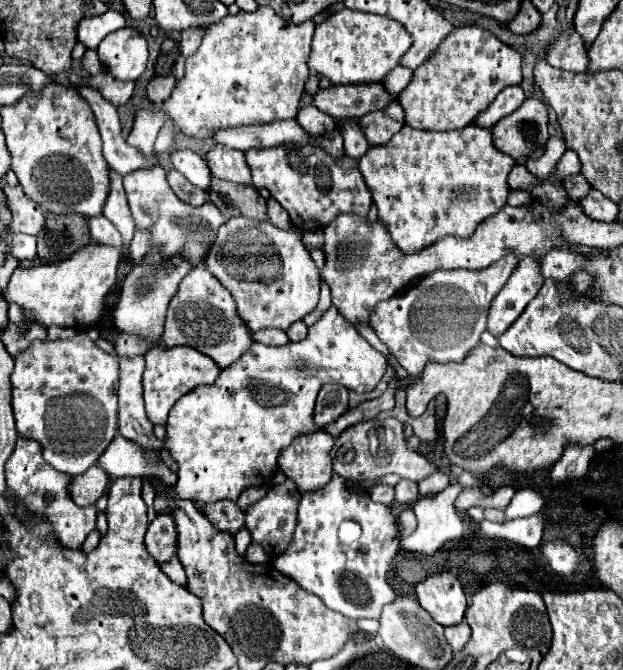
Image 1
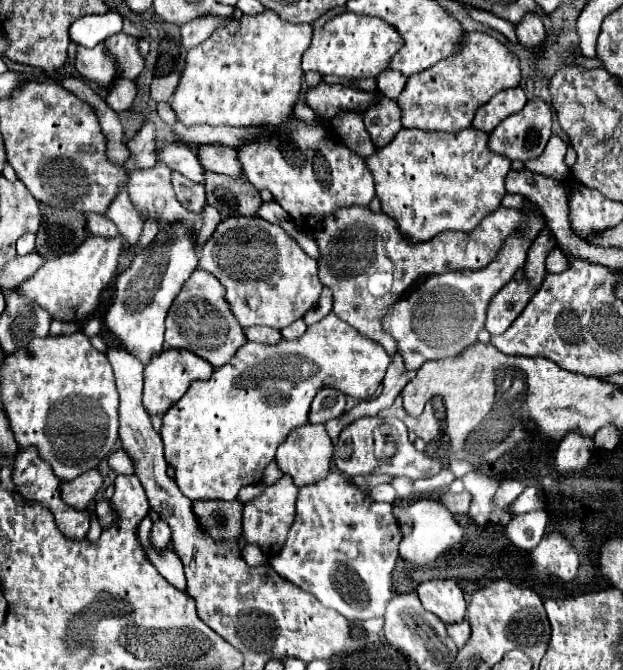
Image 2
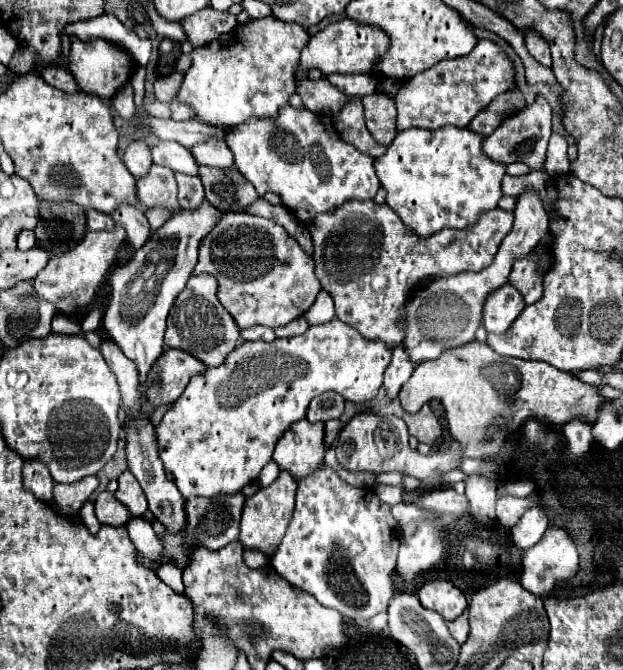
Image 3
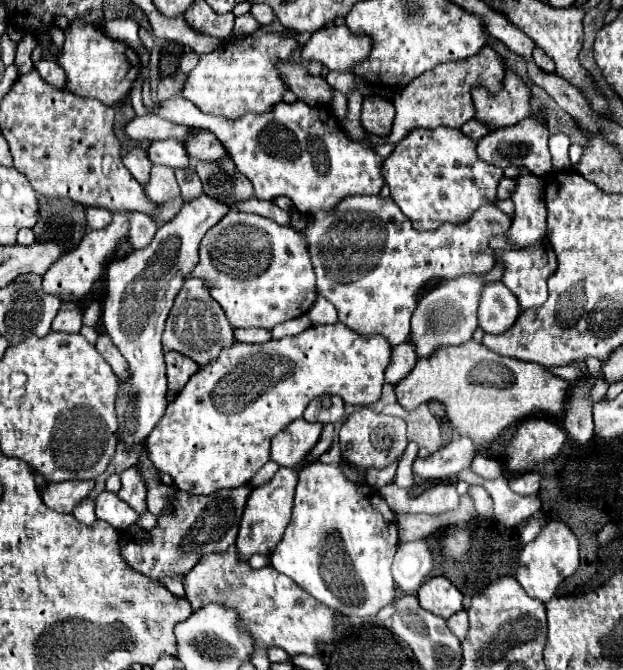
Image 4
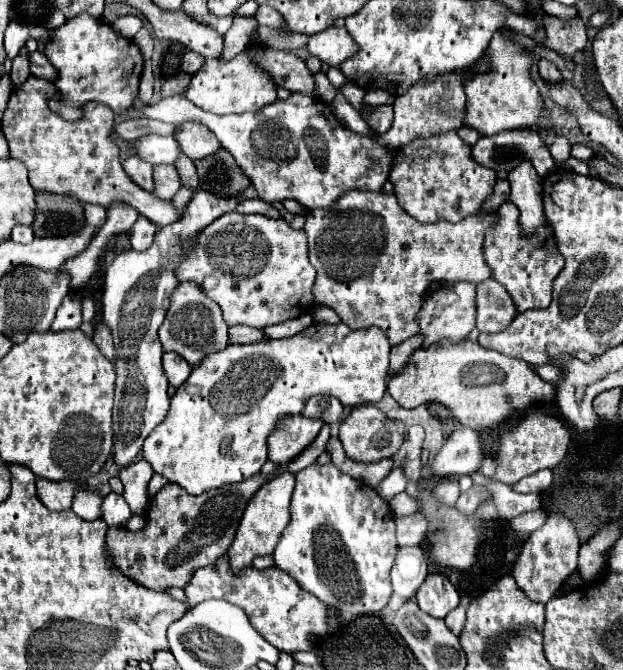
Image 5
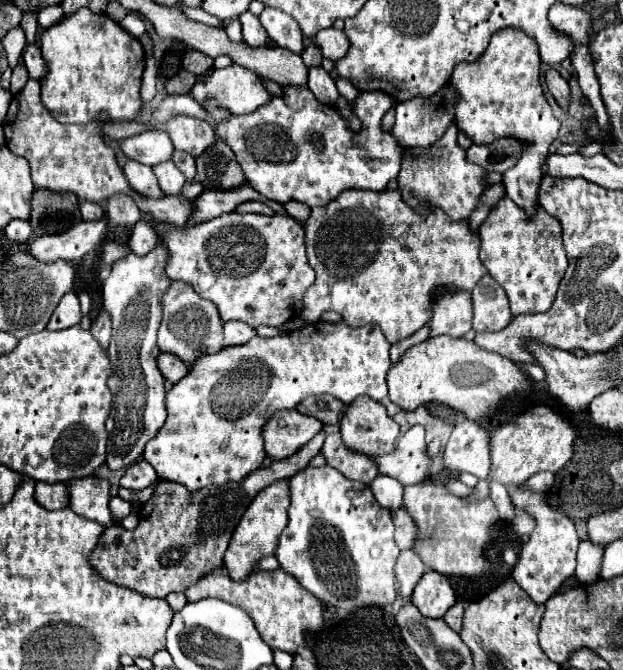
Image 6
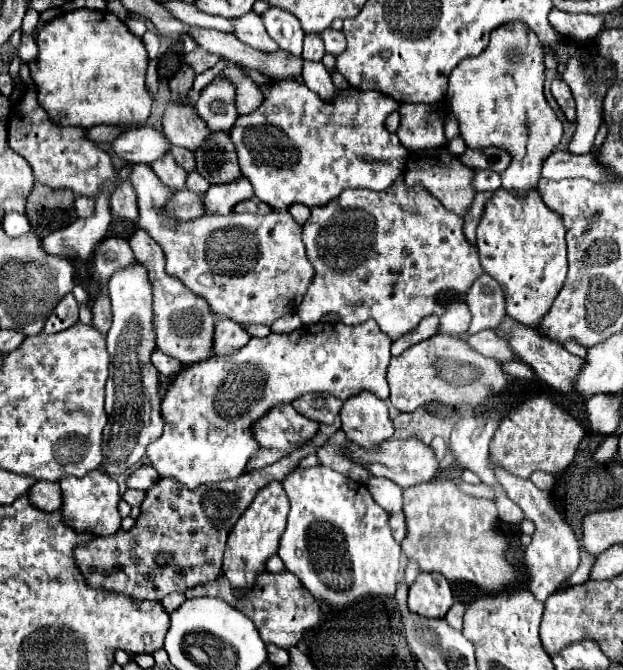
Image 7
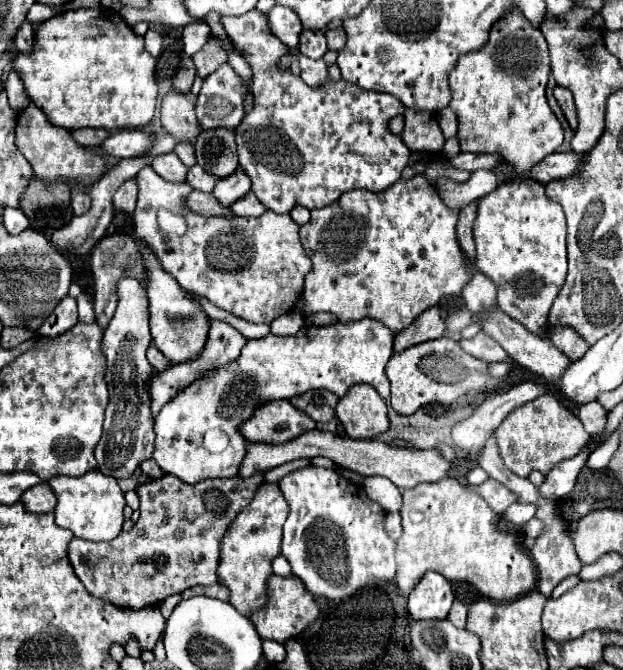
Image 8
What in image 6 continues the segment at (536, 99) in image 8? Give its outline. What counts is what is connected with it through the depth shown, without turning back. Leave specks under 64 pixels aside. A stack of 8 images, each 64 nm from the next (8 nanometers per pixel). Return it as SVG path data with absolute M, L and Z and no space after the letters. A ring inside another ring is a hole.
M500 30L492 36L490 46L476 62L464 62L454 68L452 84L460 94L456 102L456 124L472 142L490 144L502 136L512 136L530 144L518 164L504 174L502 184L506 186L506 194L528 216L534 216L540 208L540 162L548 156L548 146L556 140L560 128L540 86L540 54L536 42L520 30Z

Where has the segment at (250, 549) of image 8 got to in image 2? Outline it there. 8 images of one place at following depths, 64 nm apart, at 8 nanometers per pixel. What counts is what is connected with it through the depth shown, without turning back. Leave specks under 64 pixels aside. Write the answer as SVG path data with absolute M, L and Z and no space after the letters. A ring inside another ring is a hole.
M284 476L282 480L278 480L276 484L268 486L262 496L250 500L244 504L244 518L242 518L242 534L246 538L246 542L250 544L258 544L262 548L262 552L272 558L280 552L280 548L286 542L286 536L292 528L294 522L294 510L296 510L296 498L298 498L298 488L294 486L290 476Z

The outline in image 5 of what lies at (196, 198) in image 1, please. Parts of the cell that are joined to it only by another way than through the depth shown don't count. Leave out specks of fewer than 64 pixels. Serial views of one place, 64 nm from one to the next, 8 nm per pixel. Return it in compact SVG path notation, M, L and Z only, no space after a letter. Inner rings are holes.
M184 154L176 160L176 170L178 170L178 176L180 176L180 182L182 186L186 188L192 188L192 190L198 190L200 186L200 180L198 180L198 174L196 174L196 168L194 168L194 162L188 160Z

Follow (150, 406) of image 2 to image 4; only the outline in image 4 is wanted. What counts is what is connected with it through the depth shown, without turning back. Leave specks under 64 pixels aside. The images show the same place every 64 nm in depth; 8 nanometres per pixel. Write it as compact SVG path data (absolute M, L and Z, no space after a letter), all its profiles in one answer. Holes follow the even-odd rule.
M166 352L164 362L166 362L168 392L178 394L186 386L188 378L198 370L198 364L194 360L188 360L188 356L180 352Z

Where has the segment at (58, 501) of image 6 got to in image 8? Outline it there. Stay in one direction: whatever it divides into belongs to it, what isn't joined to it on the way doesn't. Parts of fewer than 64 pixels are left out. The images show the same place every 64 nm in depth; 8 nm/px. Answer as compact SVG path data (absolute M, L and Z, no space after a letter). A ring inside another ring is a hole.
M46 482L28 488L20 500L24 502L26 510L34 512L34 514L36 512L40 512L40 514L54 512L54 508L56 508L56 494L50 488L50 484L46 484Z

